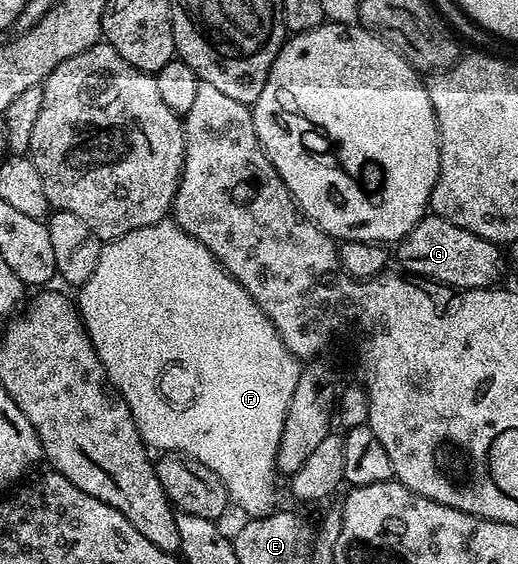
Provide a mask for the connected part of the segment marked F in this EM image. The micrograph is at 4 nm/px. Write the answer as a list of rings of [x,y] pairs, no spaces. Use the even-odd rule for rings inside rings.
[[[167,218],[156,222],[152,226],[144,226],[140,230],[132,230],[120,238],[109,241],[100,254],[100,262],[96,262],[94,278],[81,285],[82,292],[76,296],[78,315],[82,317],[82,324],[90,336],[92,346],[114,383],[114,388],[124,398],[132,418],[136,422],[136,430],[140,438],[146,443],[147,449],[162,452],[185,452],[186,455],[204,462],[208,470],[215,472],[224,482],[227,497],[234,500],[250,518],[270,515],[274,504],[274,476],[278,467],[278,447],[280,434],[284,430],[284,418],[288,414],[288,406],[292,402],[292,390],[296,390],[300,364],[291,354],[278,333],[278,327],[272,323],[256,306],[256,302],[240,286],[240,282],[230,279],[230,275],[217,263],[214,255],[201,247],[196,238],[192,238],[173,219]]]

